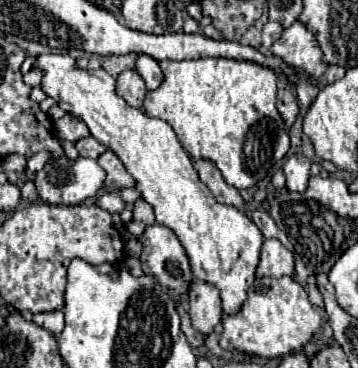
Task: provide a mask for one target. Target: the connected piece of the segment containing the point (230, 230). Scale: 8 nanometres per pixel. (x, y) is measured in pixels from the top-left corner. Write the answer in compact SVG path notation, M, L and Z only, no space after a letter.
M42 54L34 68L44 70L44 92L52 96L64 112L86 122L90 134L120 158L132 174L140 196L154 208L156 222L168 226L182 242L194 276L220 292L222 312L238 314L246 302L246 290L254 282L260 260L264 236L258 226L238 208L212 198L172 126L160 118L146 116L140 108L128 106L124 98L116 94L116 80L104 68L80 70L68 54Z

